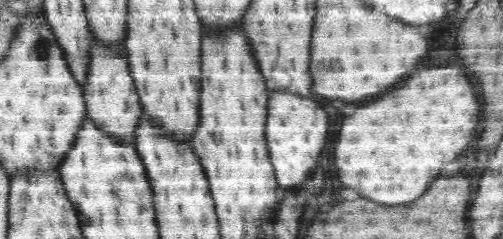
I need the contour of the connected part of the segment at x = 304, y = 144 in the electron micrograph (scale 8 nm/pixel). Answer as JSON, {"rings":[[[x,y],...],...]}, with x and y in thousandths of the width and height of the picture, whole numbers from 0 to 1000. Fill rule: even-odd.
{"rings":[[[539,385],[533,427],[533,502],[527,519],[527,582],[535,657],[543,682],[549,753],[559,795],[596,787],[622,728],[622,703],[636,669],[636,636],[652,586],[652,485],[640,439],[616,402]]]}

